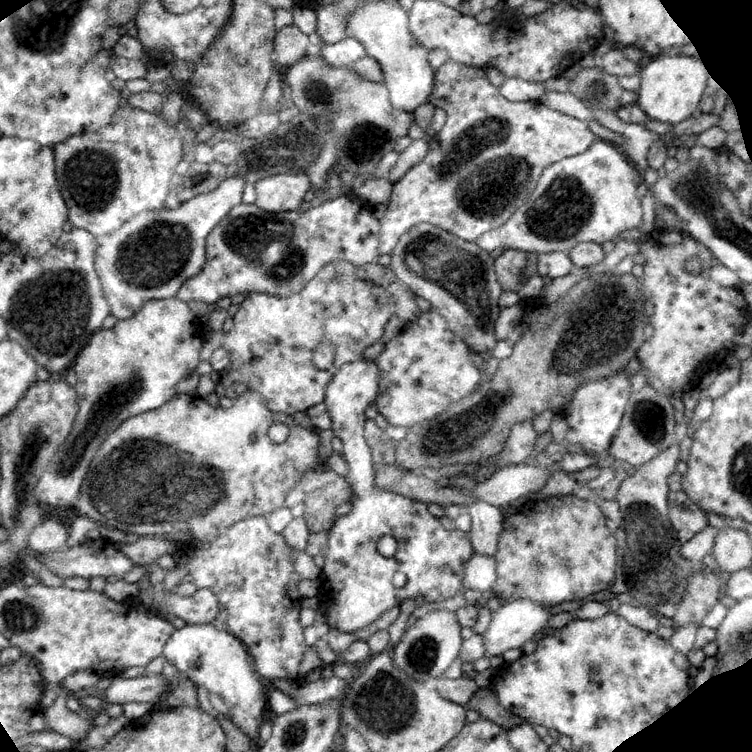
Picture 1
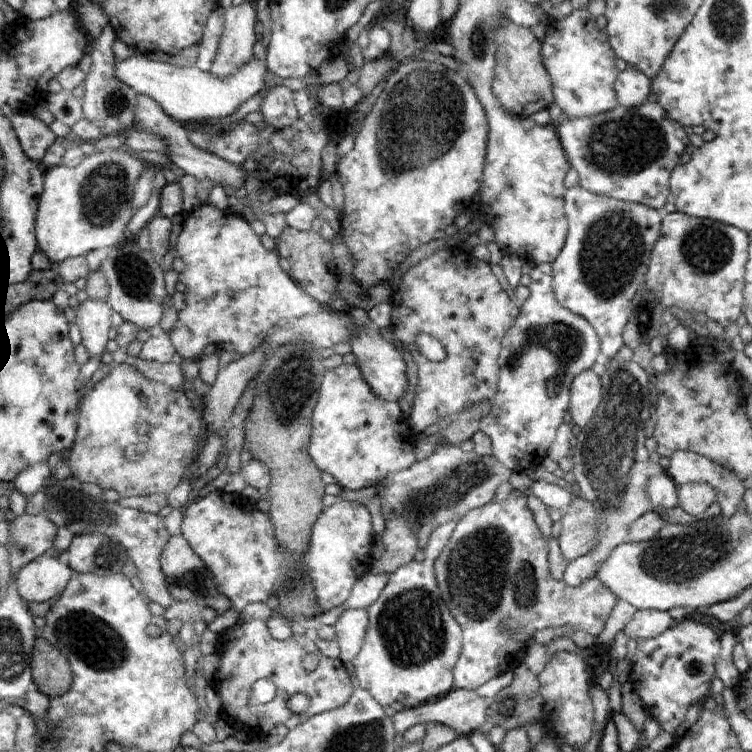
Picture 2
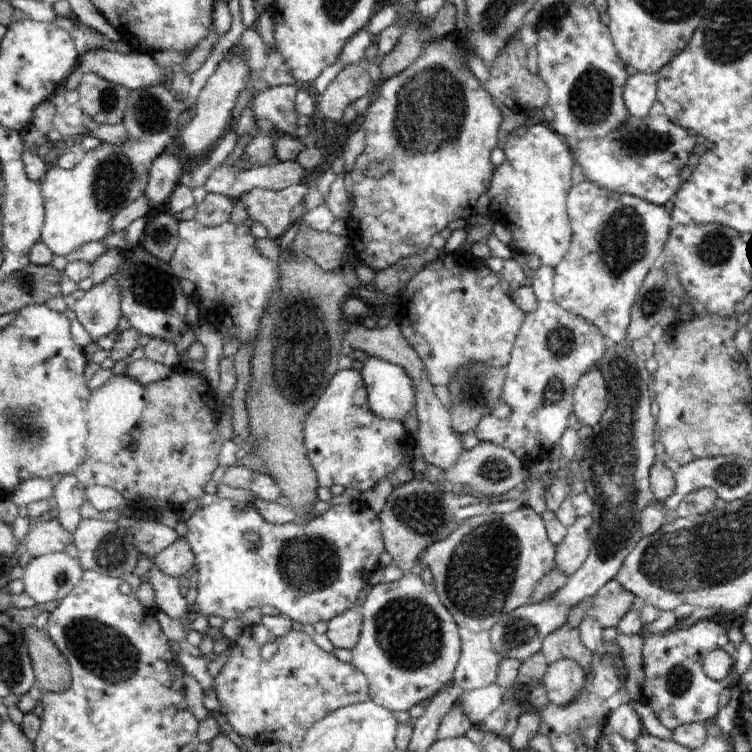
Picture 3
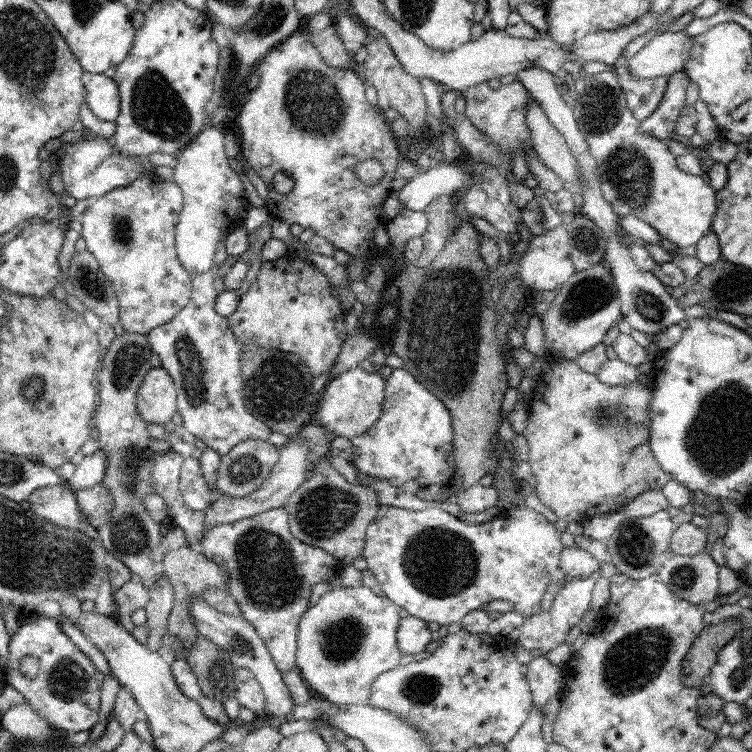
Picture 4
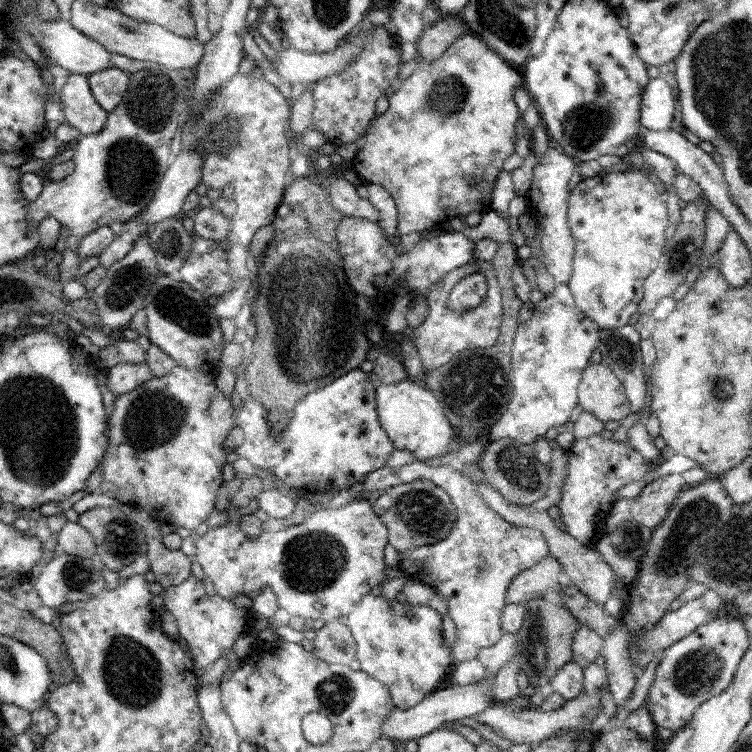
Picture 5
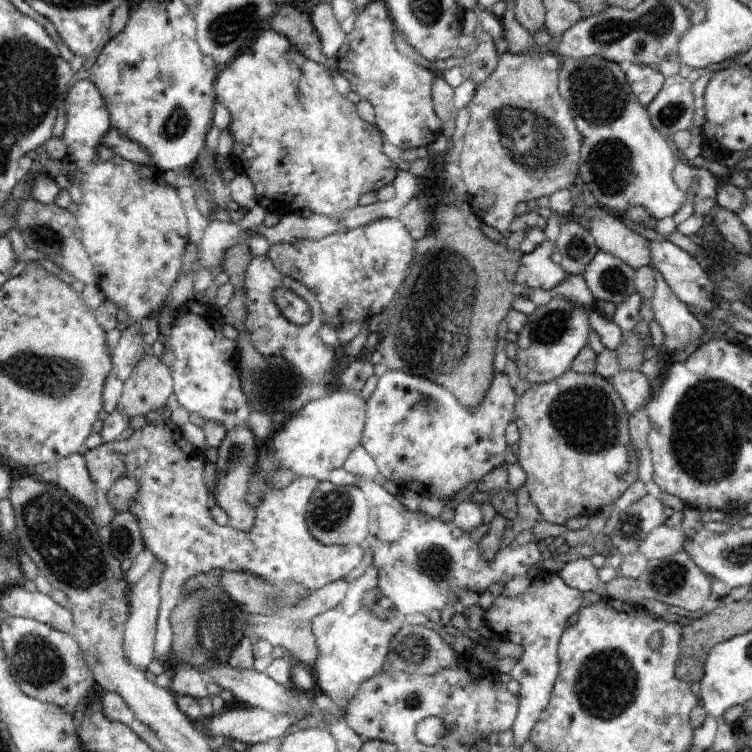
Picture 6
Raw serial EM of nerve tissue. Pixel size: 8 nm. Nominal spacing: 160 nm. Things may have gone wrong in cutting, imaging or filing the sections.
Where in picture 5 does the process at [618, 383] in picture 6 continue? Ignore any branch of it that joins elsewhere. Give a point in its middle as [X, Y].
[123, 379]

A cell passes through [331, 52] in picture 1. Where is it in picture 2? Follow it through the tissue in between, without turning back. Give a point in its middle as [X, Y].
[664, 493]

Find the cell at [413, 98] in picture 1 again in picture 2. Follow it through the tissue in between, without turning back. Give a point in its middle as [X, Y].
[711, 561]

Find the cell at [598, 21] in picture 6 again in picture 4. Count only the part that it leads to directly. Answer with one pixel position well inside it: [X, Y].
[492, 56]

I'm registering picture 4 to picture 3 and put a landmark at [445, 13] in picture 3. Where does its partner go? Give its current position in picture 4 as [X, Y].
[306, 13]

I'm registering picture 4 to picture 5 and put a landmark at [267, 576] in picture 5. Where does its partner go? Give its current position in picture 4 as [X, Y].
[484, 576]

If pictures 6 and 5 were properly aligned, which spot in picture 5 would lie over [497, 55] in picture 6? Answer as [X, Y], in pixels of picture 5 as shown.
[254, 55]

